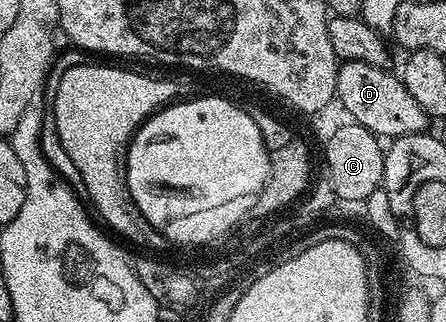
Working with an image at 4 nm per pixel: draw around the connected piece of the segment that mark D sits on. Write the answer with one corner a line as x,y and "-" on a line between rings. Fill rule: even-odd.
346,60
339,64
337,73
336,73
336,99
338,103
341,103
344,106
344,111
349,120
353,123
361,123
366,129
370,129
378,137
385,137
389,140
398,139
402,135
418,135
429,130
428,123
430,124
430,116
422,109
422,105
418,105
418,101
414,101
414,97
410,97
410,89
406,89
403,78
399,74
391,75
391,70
385,69
383,67
375,67
374,65
367,64
366,61
362,60

